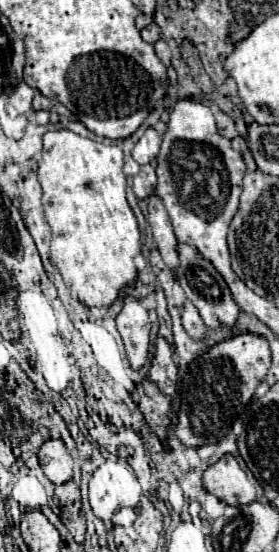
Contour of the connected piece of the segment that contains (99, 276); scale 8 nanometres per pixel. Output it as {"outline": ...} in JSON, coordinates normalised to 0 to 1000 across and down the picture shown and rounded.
{"outline":[[[172,236],[158,243],[158,272],[133,310],[158,348],[158,391],[186,413],[179,467],[229,500],[229,511],[251,522],[258,536],[308,554],[401,554],[423,543],[437,522],[480,518],[495,504],[480,467],[502,460],[502,417],[487,391],[452,362],[452,319],[437,312],[437,301],[444,279],[416,261],[337,257],[251,236]]]}

